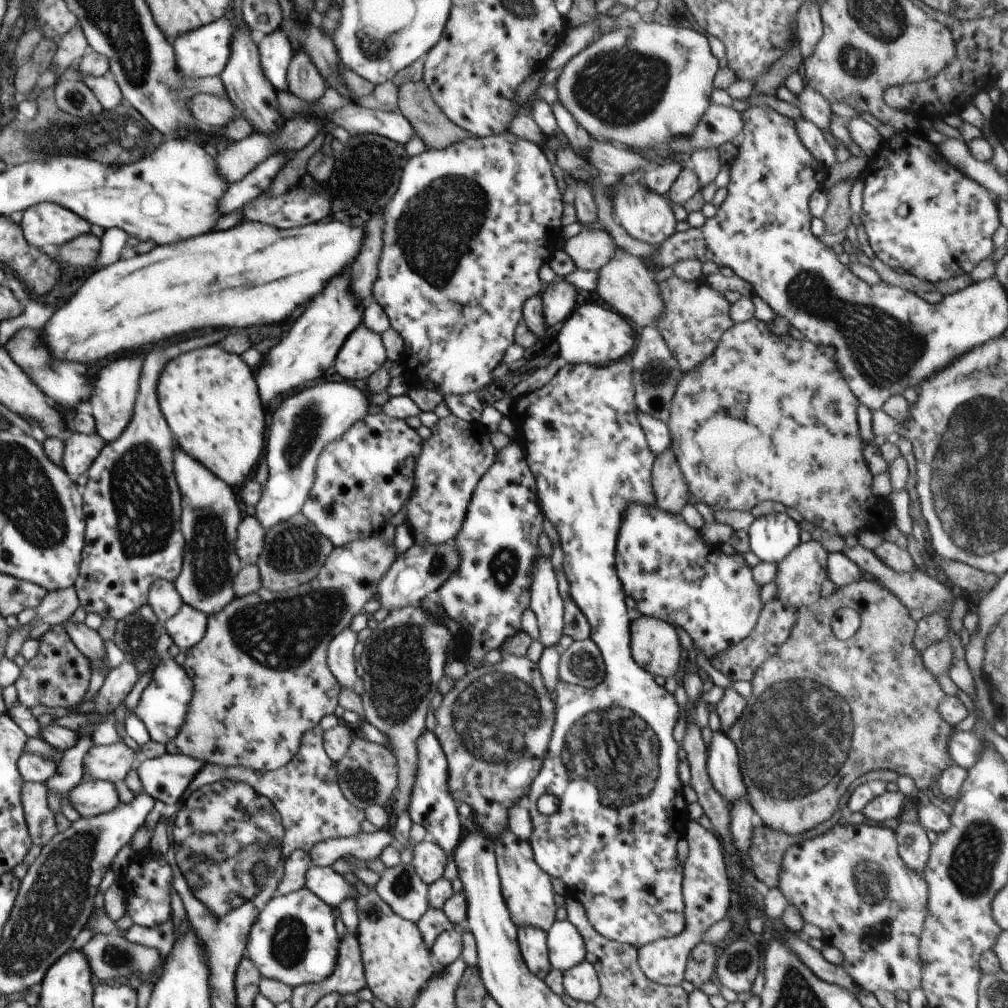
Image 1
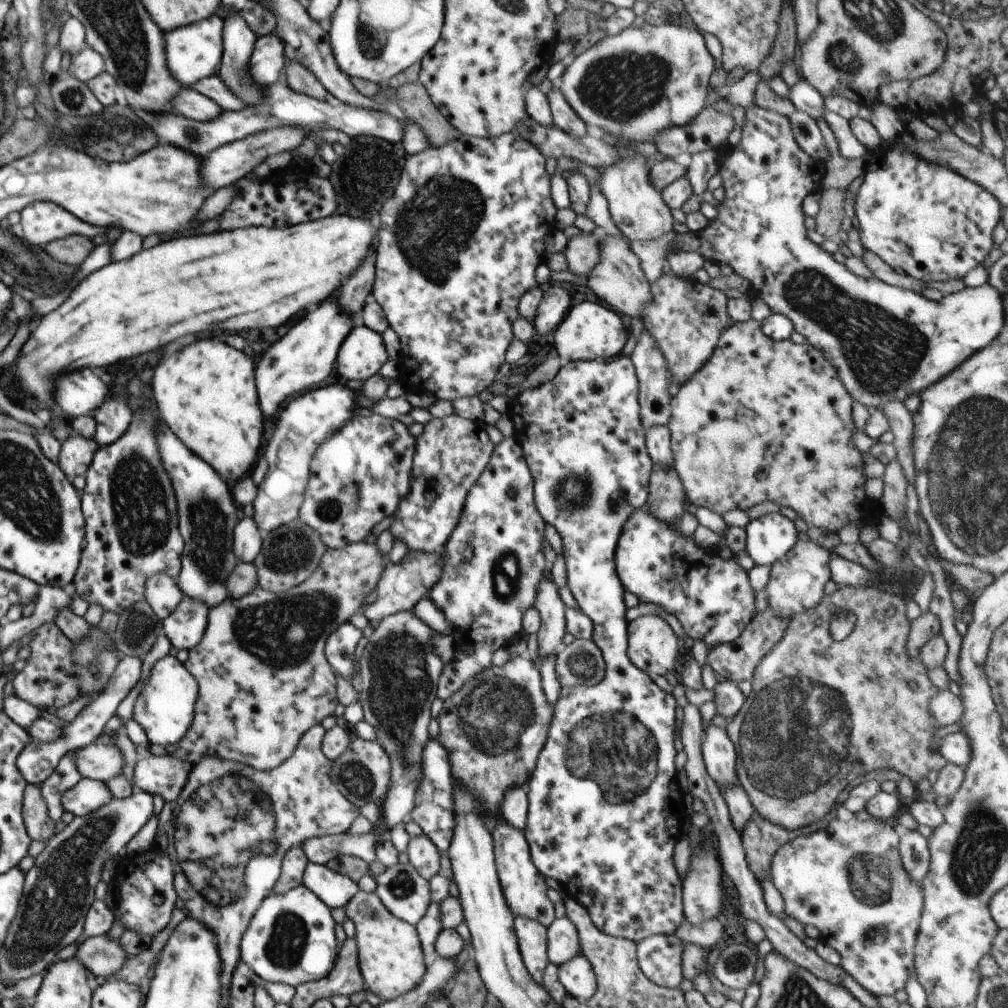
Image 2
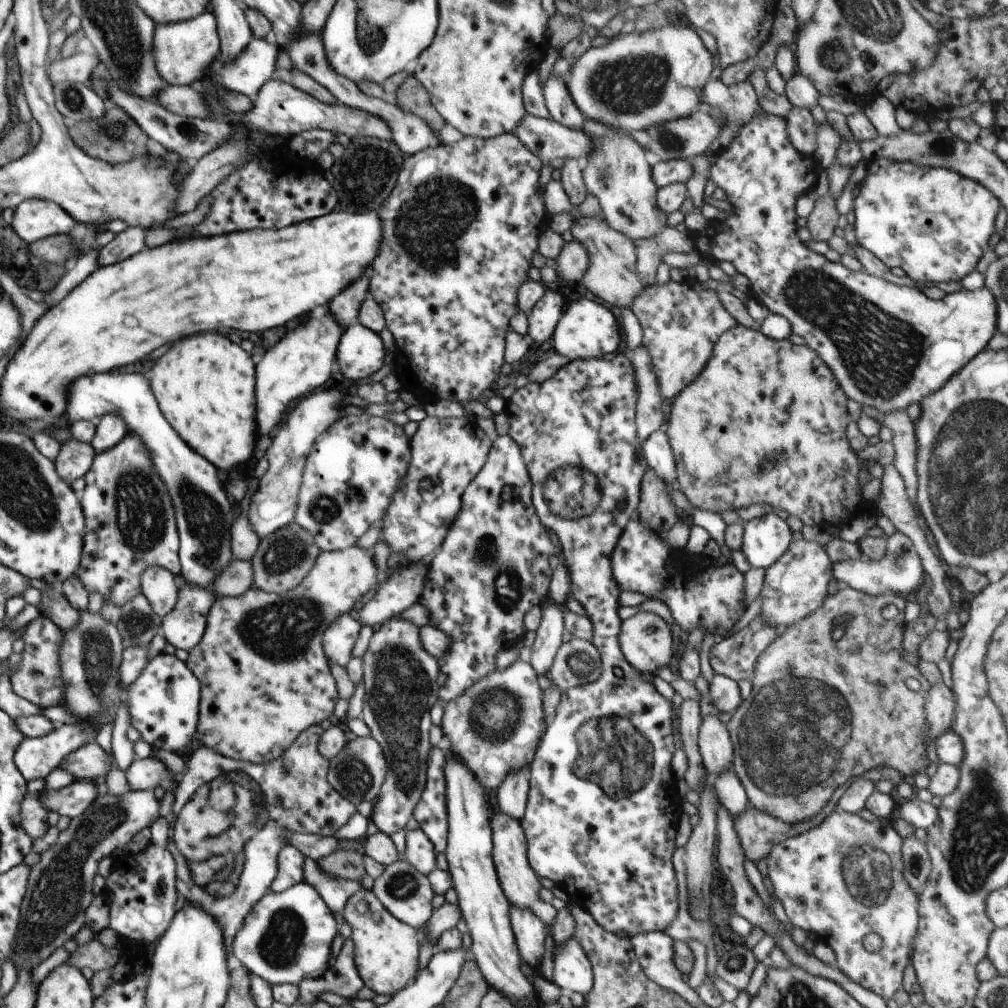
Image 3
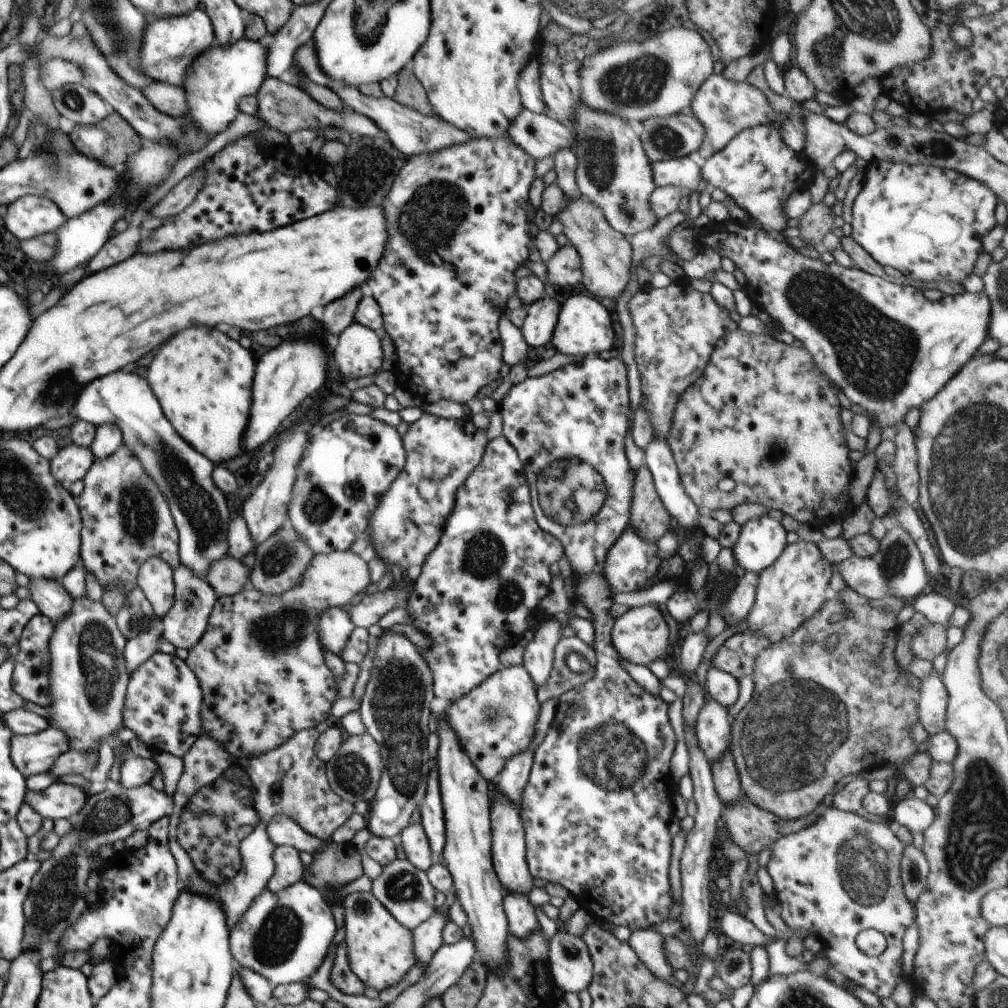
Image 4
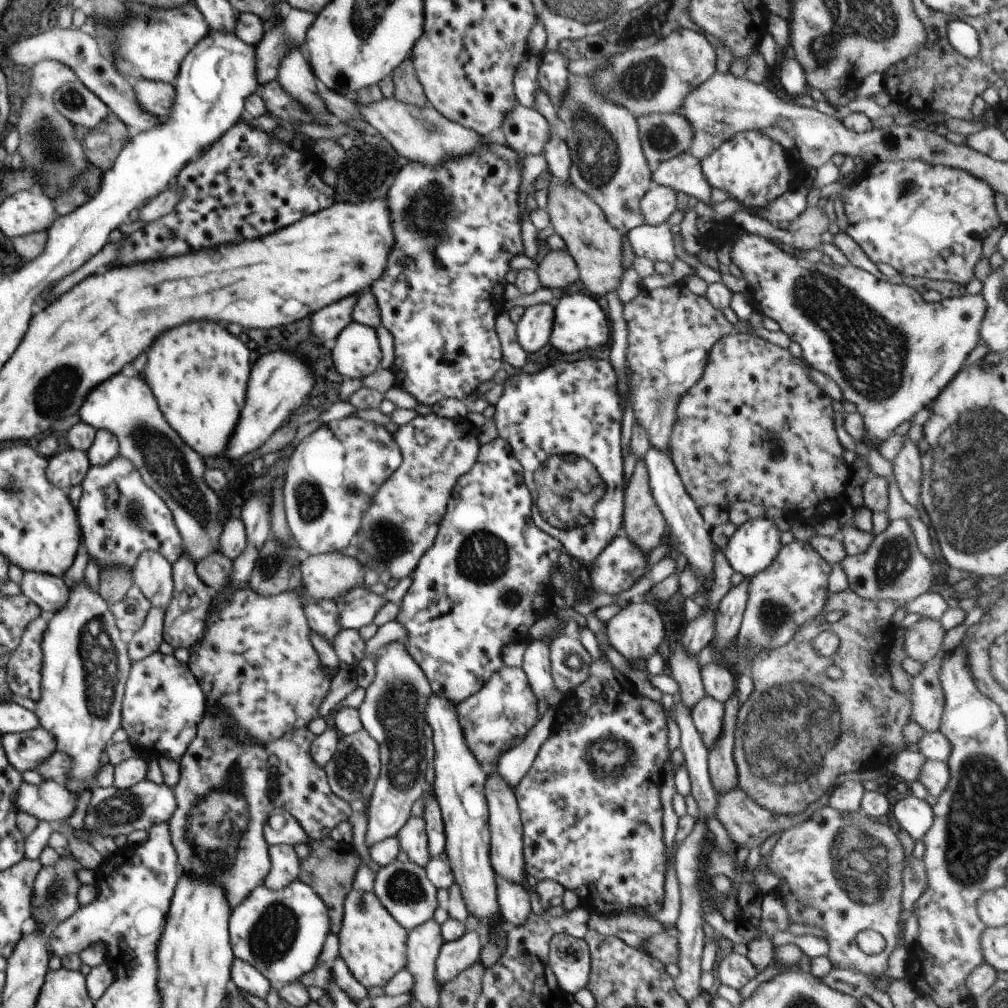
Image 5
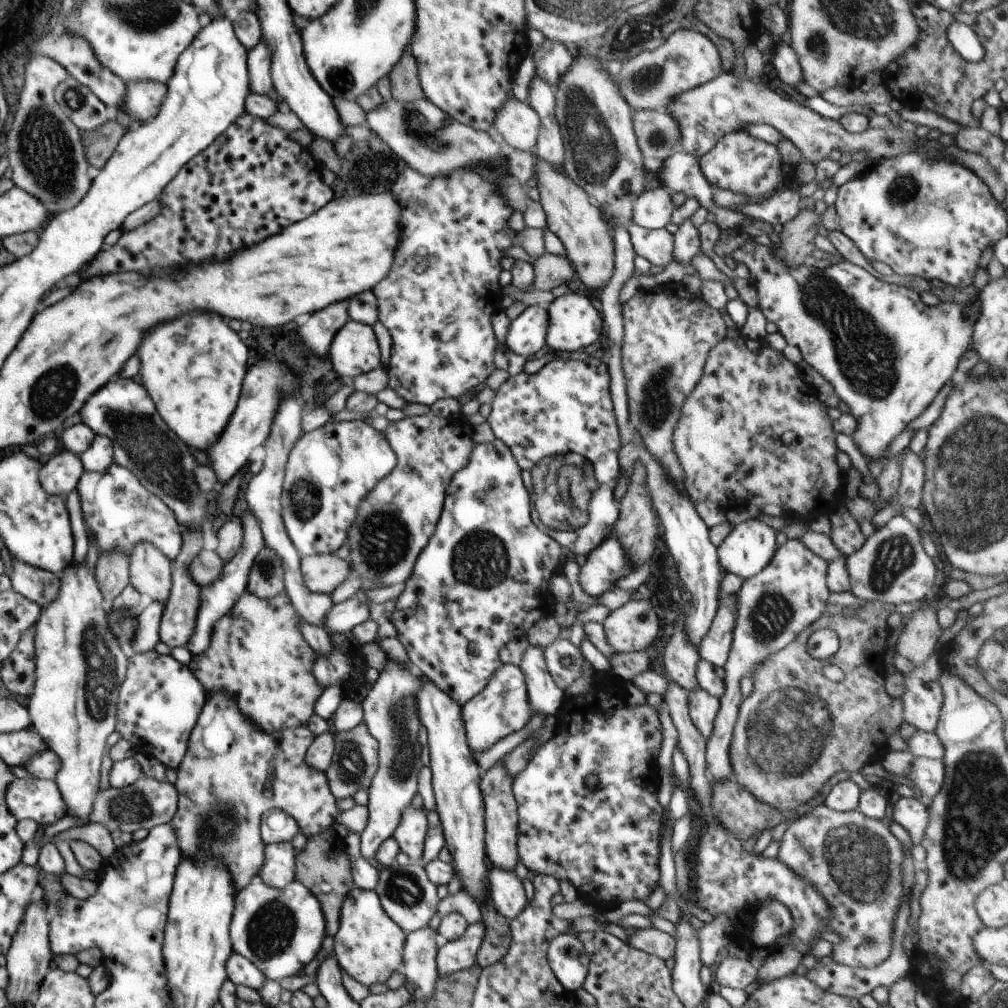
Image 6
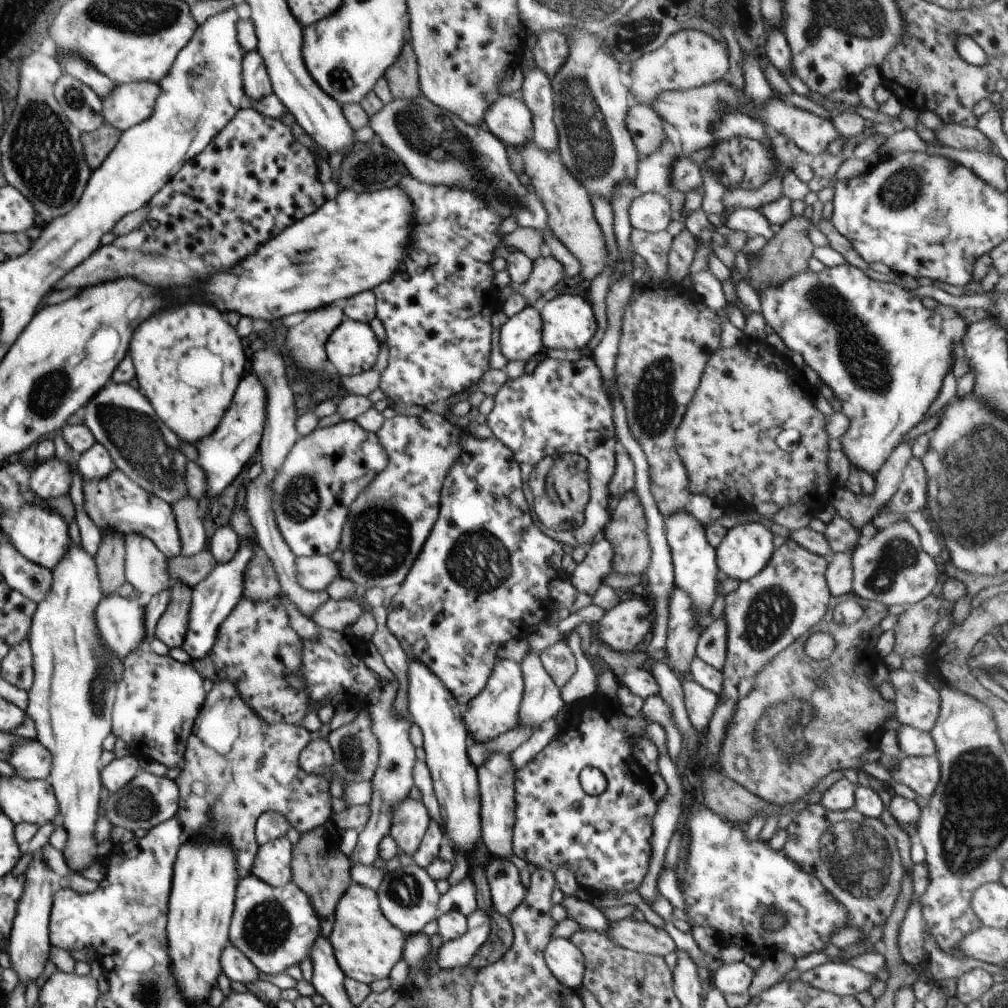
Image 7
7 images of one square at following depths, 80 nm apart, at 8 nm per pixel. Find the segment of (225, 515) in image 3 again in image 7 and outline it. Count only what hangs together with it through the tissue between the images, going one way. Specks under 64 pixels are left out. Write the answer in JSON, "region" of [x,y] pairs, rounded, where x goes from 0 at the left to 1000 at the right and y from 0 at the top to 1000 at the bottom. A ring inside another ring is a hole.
{"region":[[[109,377],[103,382],[80,407],[81,421],[85,422],[95,437],[105,443],[111,453],[113,463],[124,468],[137,482],[157,494],[172,501],[179,495],[188,494],[186,478],[184,475],[185,461],[187,456],[179,447],[178,433],[154,412],[154,407],[149,398],[140,390],[135,381],[116,380]]]}

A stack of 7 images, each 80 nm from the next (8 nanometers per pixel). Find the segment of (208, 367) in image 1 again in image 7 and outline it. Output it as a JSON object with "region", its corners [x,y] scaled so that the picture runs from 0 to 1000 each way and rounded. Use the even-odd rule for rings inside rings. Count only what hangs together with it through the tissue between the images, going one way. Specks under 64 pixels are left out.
{"region":[[[189,301],[175,304],[175,306],[167,306],[155,313],[151,313],[145,321],[141,321],[129,339],[129,353],[133,355],[134,381],[140,387],[140,390],[149,398],[154,407],[154,412],[159,414],[160,418],[167,423],[173,431],[178,433],[180,438],[194,440],[198,436],[208,433],[218,421],[227,403],[230,401],[235,383],[242,374],[244,363],[244,351],[238,333],[234,331],[234,327],[222,317],[222,313],[210,306],[210,302]],[[190,345],[206,345],[212,353],[220,353],[220,363],[218,365],[210,365],[210,371],[218,371],[218,377],[212,379],[202,379],[204,385],[198,387],[194,383],[188,383],[177,374],[177,361],[181,357],[181,353],[185,353]]]}

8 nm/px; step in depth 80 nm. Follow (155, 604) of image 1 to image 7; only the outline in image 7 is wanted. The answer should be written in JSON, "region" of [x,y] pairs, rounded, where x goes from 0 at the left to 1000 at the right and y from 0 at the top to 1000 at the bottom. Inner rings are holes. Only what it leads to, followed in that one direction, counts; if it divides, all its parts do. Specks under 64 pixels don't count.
{"region":[[[130,530],[122,532],[124,538],[124,575],[137,589],[155,591],[159,586],[168,585],[172,578],[166,563],[166,554],[157,543],[145,533]]]}

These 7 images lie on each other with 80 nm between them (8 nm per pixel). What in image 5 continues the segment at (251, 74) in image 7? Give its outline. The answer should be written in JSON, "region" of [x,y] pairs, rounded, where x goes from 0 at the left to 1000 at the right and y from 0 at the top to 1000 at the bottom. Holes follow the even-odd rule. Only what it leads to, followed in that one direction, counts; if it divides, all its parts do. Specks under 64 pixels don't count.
{"region":[[[292,7],[285,8],[277,25],[265,27],[254,49],[254,69],[258,85],[272,79],[280,59],[304,40],[304,33],[314,14]]]}

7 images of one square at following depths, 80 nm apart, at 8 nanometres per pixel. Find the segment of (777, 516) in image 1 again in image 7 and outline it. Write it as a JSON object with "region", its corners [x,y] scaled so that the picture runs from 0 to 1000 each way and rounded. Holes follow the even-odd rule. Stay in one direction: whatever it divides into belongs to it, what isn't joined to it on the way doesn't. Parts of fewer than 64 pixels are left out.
{"region":[[[752,518],[721,526],[709,544],[711,561],[717,572],[739,576],[750,571],[768,550],[766,527]]]}

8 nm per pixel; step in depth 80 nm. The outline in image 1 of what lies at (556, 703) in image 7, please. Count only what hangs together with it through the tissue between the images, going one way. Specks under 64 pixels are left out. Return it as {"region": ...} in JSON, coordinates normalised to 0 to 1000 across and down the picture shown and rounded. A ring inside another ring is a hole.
{"region":[[[536,550],[529,558],[527,568],[529,572],[525,587],[527,595],[525,597],[525,603],[528,604],[528,607],[530,607],[533,613],[536,628],[535,636],[539,639],[540,643],[545,641],[555,642],[555,635],[559,630],[561,599],[554,586],[554,577],[552,576],[551,565],[549,564],[547,555]]]}

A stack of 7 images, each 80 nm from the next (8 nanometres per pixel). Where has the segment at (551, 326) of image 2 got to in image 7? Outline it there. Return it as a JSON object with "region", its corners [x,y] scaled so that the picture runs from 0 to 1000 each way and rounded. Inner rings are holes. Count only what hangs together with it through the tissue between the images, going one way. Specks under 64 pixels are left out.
{"region":[[[524,303],[496,325],[496,345],[504,358],[524,359],[540,346],[539,319],[534,304]]]}

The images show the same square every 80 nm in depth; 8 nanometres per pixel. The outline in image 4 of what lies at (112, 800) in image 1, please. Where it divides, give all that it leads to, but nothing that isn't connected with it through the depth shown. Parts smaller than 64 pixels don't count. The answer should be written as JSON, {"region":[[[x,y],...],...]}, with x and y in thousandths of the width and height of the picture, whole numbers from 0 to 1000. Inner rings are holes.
{"region":[[[56,775],[41,785],[27,784],[25,796],[32,799],[43,812],[71,813],[85,798],[82,782]]]}

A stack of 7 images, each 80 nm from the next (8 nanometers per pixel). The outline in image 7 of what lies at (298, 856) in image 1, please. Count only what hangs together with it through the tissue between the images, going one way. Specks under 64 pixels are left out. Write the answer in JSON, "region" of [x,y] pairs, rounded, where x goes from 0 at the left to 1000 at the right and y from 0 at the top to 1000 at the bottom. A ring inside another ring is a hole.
{"region":[[[285,829],[257,838],[250,867],[268,879],[279,880],[290,873],[291,837]]]}

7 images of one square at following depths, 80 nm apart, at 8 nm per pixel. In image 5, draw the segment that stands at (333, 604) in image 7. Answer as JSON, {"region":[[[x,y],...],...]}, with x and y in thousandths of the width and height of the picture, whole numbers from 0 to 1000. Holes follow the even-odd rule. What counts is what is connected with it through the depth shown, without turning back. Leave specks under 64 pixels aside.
{"region":[[[362,588],[359,593],[350,594],[349,597],[337,601],[336,618],[341,624],[359,623],[369,618],[373,607],[384,598],[385,596],[379,590]]]}

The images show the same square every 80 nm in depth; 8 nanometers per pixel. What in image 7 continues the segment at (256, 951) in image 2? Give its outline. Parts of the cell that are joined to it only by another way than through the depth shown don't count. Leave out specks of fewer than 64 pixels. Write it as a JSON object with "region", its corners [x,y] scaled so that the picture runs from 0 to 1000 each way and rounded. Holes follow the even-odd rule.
{"region":[[[252,867],[237,873],[227,919],[227,935],[245,948],[258,964],[272,968],[304,952],[317,929],[314,905],[307,889],[290,873],[279,880],[268,879]]]}

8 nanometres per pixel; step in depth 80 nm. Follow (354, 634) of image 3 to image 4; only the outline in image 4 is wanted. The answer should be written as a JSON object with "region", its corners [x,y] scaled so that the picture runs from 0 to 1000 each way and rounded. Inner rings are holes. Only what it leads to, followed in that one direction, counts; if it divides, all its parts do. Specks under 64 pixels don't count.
{"region":[[[328,602],[317,611],[316,634],[321,644],[338,653],[343,637],[353,620],[349,617],[345,603]]]}

